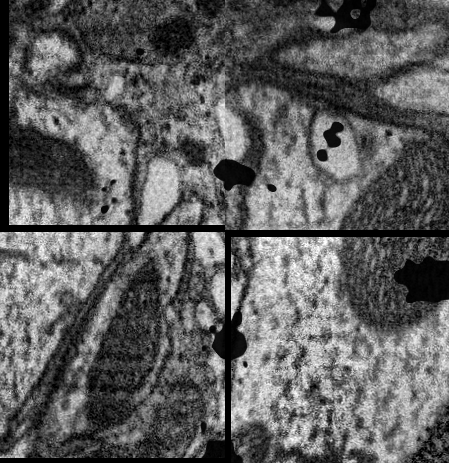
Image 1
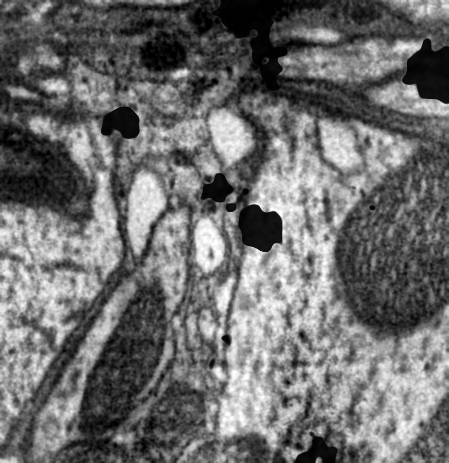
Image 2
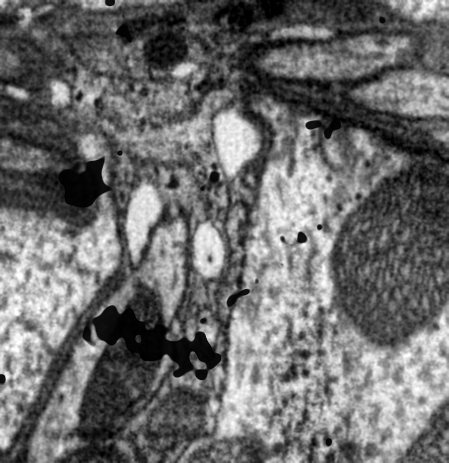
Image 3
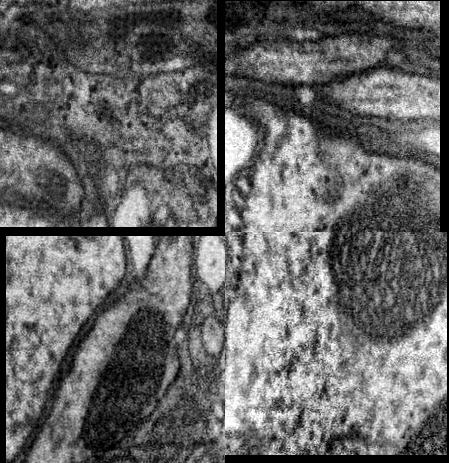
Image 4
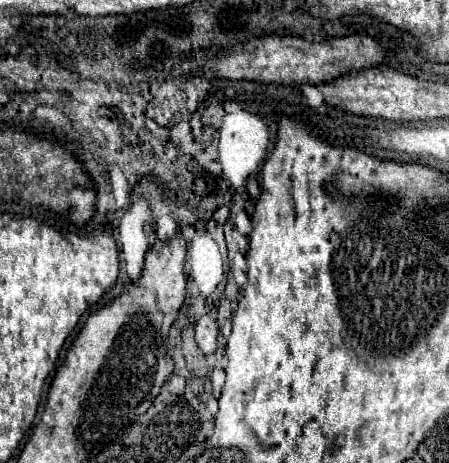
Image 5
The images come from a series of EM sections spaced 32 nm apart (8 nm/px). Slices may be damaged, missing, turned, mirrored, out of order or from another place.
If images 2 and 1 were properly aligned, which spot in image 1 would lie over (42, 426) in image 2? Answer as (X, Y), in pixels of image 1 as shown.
(43, 425)

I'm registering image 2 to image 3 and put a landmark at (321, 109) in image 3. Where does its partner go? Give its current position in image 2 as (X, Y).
(322, 109)

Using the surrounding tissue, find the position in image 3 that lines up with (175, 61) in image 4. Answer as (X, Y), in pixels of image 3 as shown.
(183, 66)

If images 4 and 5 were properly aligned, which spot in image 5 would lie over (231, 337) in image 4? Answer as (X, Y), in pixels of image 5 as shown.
(233, 346)

